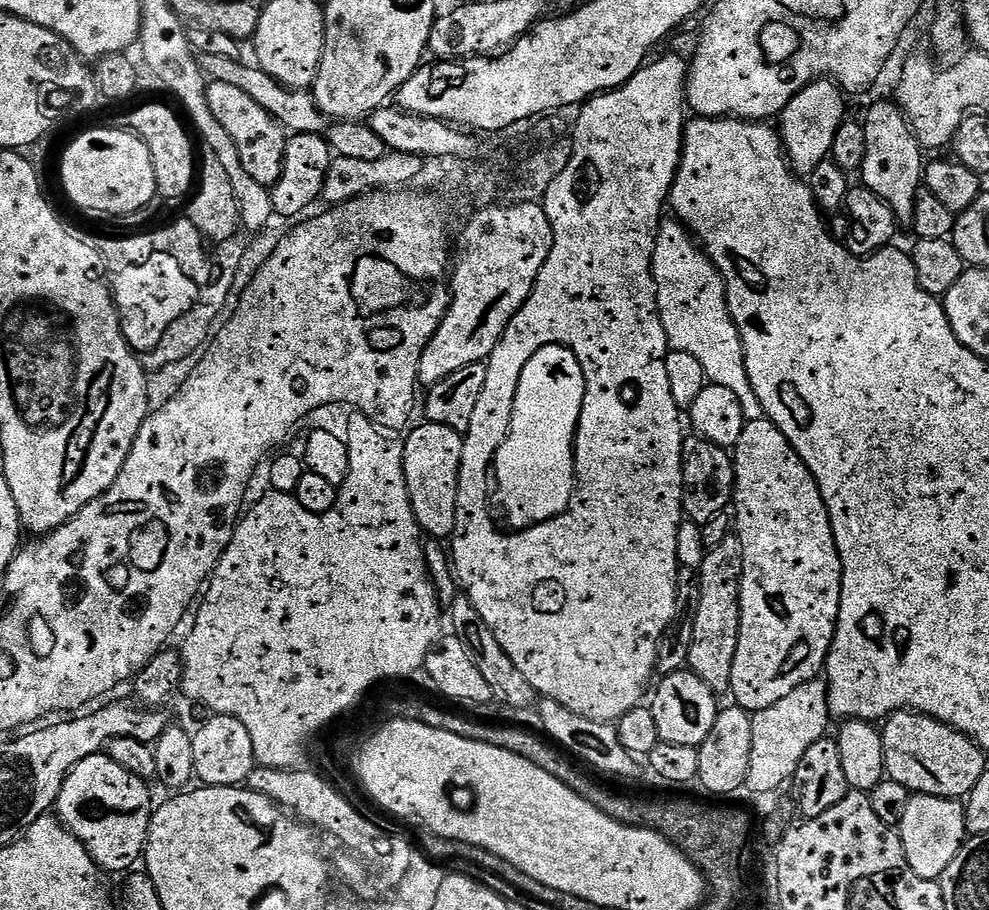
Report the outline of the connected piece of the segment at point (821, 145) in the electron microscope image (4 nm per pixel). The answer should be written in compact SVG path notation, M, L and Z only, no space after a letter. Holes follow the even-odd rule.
M825 78L808 84L787 104L778 117L780 142L784 146L784 155L793 172L807 174L818 166L818 162L833 155L836 135L844 124L845 93L837 84ZM780 123L780 124L779 124Z

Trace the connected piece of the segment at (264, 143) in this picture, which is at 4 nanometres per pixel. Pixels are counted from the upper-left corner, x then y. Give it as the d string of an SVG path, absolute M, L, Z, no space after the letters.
M226 82L209 83L208 102L214 118L218 118L226 134L234 138L234 146L238 146L238 155L242 157L246 174L250 174L254 182L262 182L262 186L270 190L282 174L282 162L288 141L284 125L279 124L269 112L262 110L262 106L258 106L258 102L250 98L250 94L242 94L242 90L226 86Z

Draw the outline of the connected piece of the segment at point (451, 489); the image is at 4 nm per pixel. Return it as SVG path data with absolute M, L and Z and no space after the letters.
M423 423L416 429L413 427L402 440L406 490L410 494L410 506L421 533L425 537L432 536L428 538L444 542L451 537L458 514L458 474L462 466L464 437L450 430L450 426Z

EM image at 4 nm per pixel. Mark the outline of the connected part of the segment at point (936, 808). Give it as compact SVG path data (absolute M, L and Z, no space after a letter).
M913 795L906 806L906 814L902 814L898 831L902 846L906 850L906 862L910 862L910 870L914 870L918 878L939 881L946 866L954 862L958 850L968 836L963 803L941 796Z

